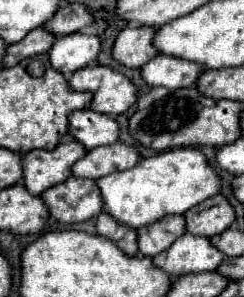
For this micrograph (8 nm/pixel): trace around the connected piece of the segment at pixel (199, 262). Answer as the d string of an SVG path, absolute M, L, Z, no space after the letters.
M190 232L182 234L168 250L154 258L156 266L164 268L172 278L192 272L216 270L222 260L224 254L212 246L210 238L194 236Z

